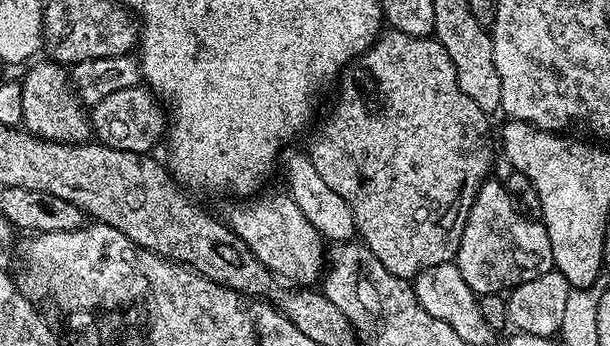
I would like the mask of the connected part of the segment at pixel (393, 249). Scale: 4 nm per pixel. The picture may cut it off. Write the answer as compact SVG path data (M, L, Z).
M392 30L382 31L366 52L361 53L343 69L336 88L337 105L333 108L333 117L314 134L313 141L310 142L309 148L307 147L307 155L315 170L319 170L319 178L323 178L323 182L327 182L327 186L335 190L335 194L343 198L343 202L351 210L360 243L369 248L371 254L375 254L375 258L379 258L379 262L383 262L383 266L387 266L391 274L402 278L412 278L431 266L450 263L456 257L463 226L475 194L490 175L489 167L493 164L493 152L489 149L489 124L485 121L488 120L487 113L479 110L479 106L475 106L475 102L471 102L471 98L467 98L467 94L459 90L455 66L447 50L443 50L443 46L435 38L412 36Z

